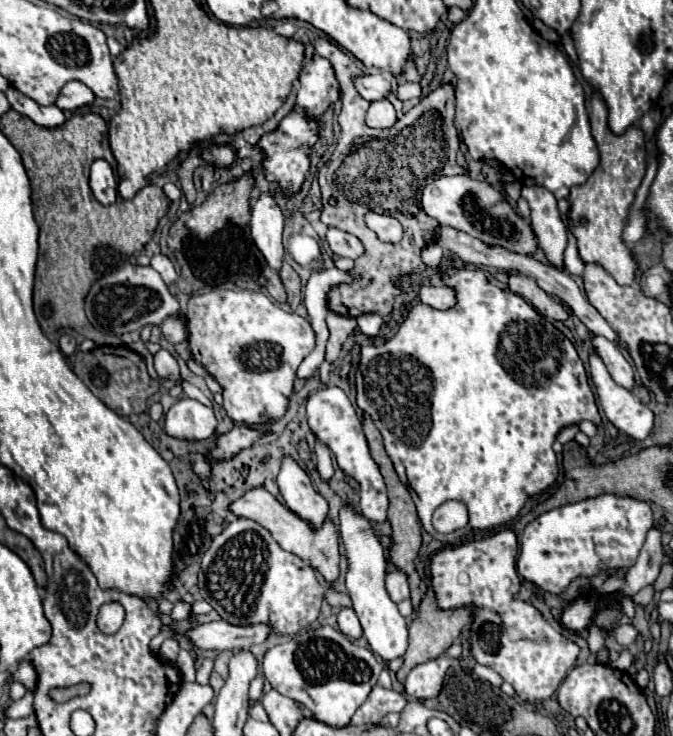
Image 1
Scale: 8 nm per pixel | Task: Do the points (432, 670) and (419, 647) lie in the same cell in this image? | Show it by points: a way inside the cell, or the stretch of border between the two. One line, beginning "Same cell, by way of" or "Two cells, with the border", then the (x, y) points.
Two cells, with the border (404, 683), (411, 669), (421, 665), (421, 663), (438, 659), (445, 654)

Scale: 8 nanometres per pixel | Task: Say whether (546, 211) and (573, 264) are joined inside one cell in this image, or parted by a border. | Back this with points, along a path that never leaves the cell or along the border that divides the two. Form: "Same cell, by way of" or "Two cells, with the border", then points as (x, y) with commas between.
Two cells, with the border (563, 267), (563, 255), (565, 249), (567, 248), (569, 231)

